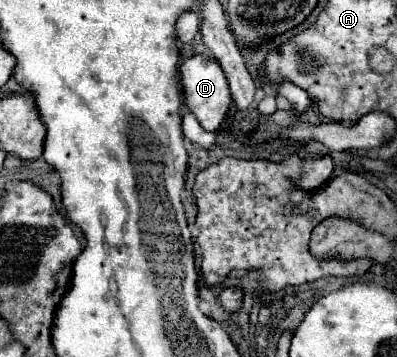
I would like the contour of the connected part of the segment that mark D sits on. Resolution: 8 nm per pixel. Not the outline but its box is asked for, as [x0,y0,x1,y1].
[180,55,232,131]

